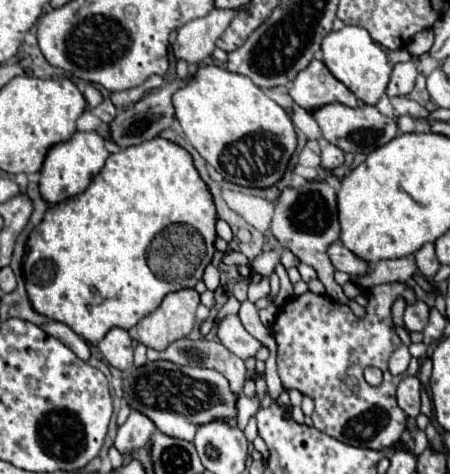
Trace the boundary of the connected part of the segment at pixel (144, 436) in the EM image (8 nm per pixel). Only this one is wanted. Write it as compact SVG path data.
M131 410L125 424L121 424L117 430L115 446L121 454L133 452L133 450L137 450L149 442L153 430L157 430L157 428L153 426L153 422L149 418L145 418L145 414Z

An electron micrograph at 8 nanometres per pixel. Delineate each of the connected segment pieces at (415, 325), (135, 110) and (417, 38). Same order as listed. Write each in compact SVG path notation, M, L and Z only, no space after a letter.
M415 302L407 306L403 320L409 332L421 332L429 322L429 306L425 302Z
M191 74L183 80L175 80L147 96L143 96L139 102L135 102L133 106L129 108L123 108L117 112L117 116L113 118L113 122L109 124L109 134L111 134L111 142L115 142L121 150L123 148L129 148L129 146L135 146L135 144L141 144L145 140L151 140L155 136L159 136L163 130L167 130L173 122L175 122L175 110L173 110L173 102L171 102L171 96L173 96L173 90L185 86L185 82L189 82Z
M427 28L427 30L421 30L419 34L415 34L415 36L411 38L411 42L407 44L407 50L409 50L413 56L421 56L421 54L425 54L431 46L433 46L433 30Z

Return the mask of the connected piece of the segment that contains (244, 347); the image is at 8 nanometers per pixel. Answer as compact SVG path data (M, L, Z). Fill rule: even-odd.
M227 316L217 326L217 334L219 334L221 344L243 360L249 356L255 356L257 350L261 348L261 344L243 328L243 324L237 316Z

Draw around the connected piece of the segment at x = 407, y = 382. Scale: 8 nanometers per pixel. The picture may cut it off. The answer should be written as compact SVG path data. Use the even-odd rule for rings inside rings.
M407 376L397 388L397 402L407 416L417 416L421 406L421 382L417 376Z

